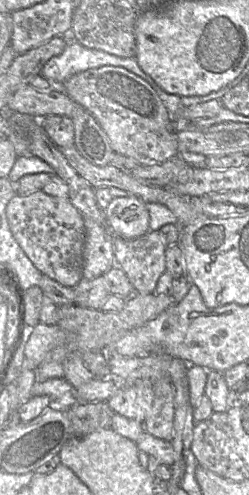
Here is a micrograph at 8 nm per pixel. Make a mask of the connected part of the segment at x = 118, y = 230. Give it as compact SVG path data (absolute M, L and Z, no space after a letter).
M132 195L113 197L105 209L105 216L106 227L114 236L134 239L150 230L146 203Z

